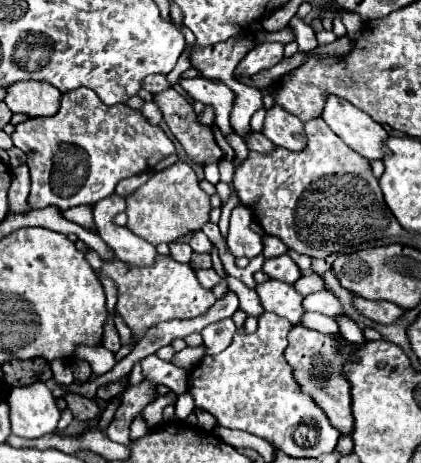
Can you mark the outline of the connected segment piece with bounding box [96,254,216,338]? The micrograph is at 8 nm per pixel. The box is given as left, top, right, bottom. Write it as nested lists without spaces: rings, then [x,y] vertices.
[[[156,254],[152,266],[134,266],[126,264],[120,258],[102,260],[102,268],[96,270],[96,276],[114,280],[118,288],[118,304],[116,312],[122,316],[122,320],[128,324],[132,334],[136,338],[142,338],[152,326],[160,322],[168,322],[174,318],[196,318],[206,314],[212,304],[216,302],[216,296],[212,290],[206,290],[200,286],[196,278],[196,270],[190,264],[176,262],[172,256]]]

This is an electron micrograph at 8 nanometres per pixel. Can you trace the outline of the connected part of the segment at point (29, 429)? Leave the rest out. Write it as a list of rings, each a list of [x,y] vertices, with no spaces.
[[[46,382],[12,388],[6,404],[10,406],[10,424],[16,436],[40,438],[56,430],[60,410]]]

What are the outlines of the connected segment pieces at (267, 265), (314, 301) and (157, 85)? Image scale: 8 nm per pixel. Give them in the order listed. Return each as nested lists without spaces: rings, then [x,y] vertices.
[[[282,254],[276,258],[266,258],[262,272],[268,274],[270,278],[286,282],[286,284],[294,284],[300,278],[300,268],[288,254]]]
[[[322,290],[322,292],[314,292],[314,294],[308,294],[302,302],[302,308],[304,310],[310,310],[310,312],[322,312],[330,318],[338,316],[338,314],[344,314],[338,298],[328,292],[328,290]]]
[[[152,74],[152,76],[146,76],[146,78],[142,80],[142,86],[144,86],[148,92],[158,94],[158,92],[168,90],[168,88],[170,88],[170,82],[168,82],[168,78],[166,78],[164,74]]]

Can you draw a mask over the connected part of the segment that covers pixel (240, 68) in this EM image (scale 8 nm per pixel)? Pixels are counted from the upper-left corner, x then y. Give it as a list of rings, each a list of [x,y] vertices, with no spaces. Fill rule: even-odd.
[[[260,44],[256,48],[252,48],[236,66],[234,70],[234,78],[250,78],[262,70],[268,70],[272,66],[276,66],[284,56],[284,46],[282,44]]]

